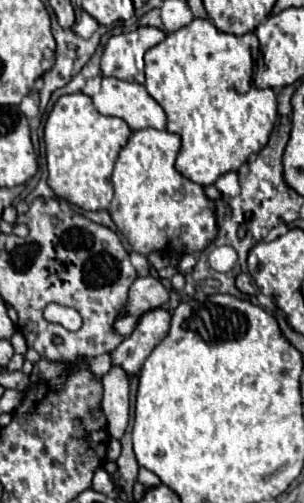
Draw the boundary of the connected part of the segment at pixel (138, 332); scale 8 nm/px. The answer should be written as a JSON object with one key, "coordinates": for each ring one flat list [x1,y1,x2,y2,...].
{"coordinates":[[162,307,146,311,132,335,126,337,114,351,110,351,112,365,120,367,128,373,128,377,138,377,146,357,152,349,168,335,170,329,170,313]]}

